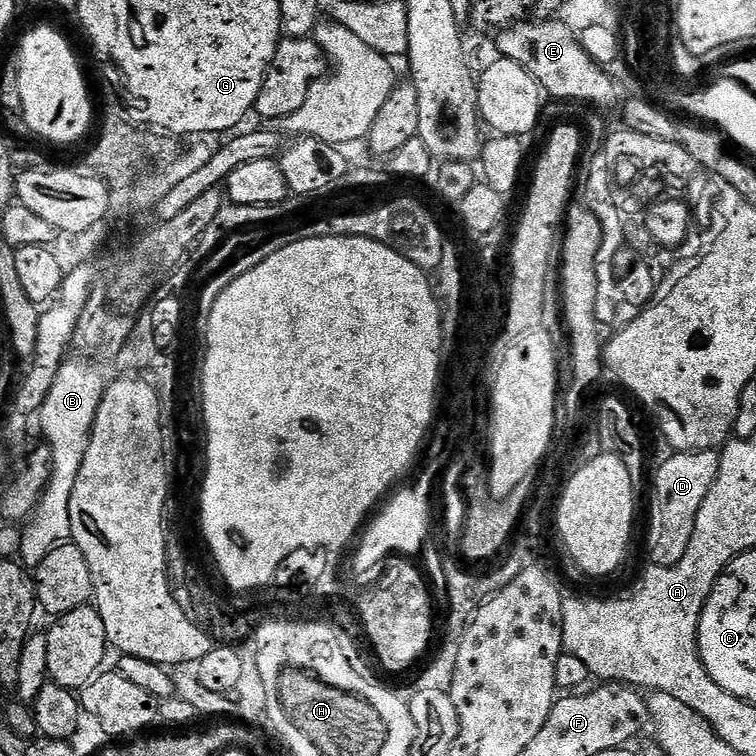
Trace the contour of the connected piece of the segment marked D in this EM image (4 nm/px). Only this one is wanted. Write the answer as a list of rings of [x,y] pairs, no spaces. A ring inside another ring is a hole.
[[[677,452],[660,464],[652,480],[652,505],[648,508],[648,556],[657,568],[673,568],[682,562],[682,554],[694,538],[694,524],[698,522],[698,510],[710,494],[710,486],[718,478],[720,452]]]

